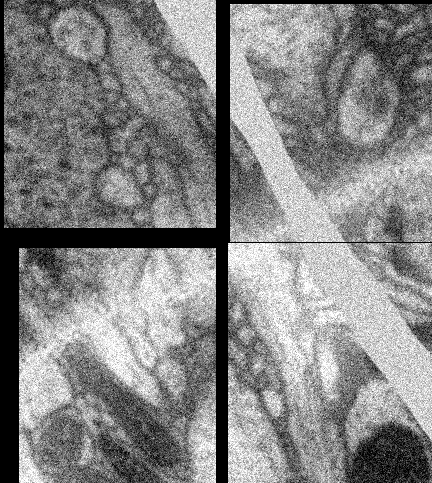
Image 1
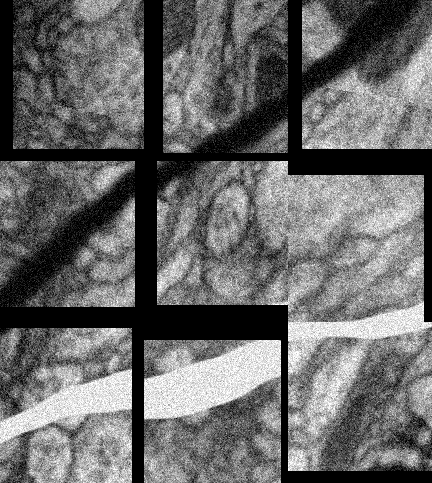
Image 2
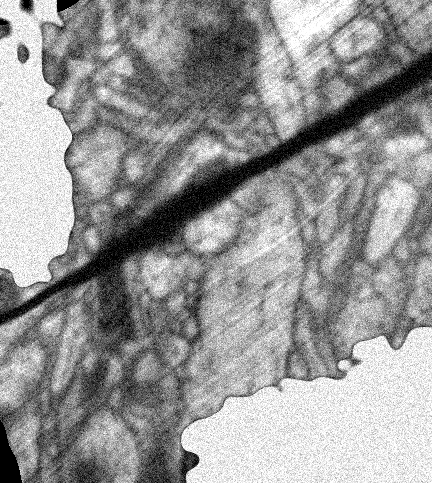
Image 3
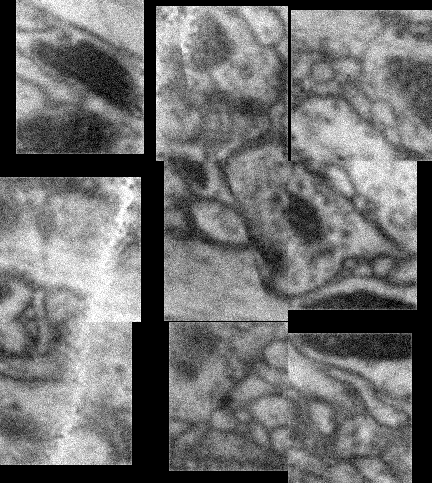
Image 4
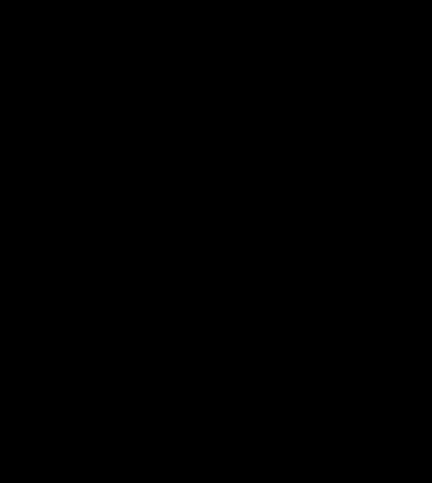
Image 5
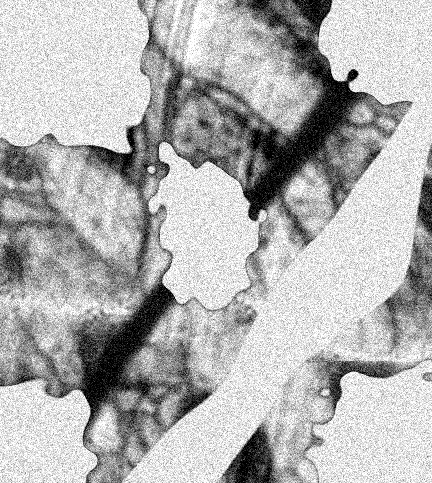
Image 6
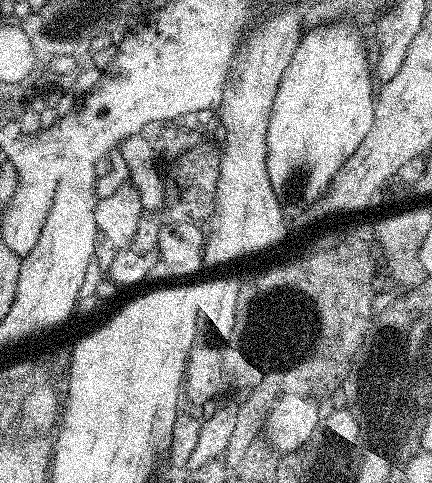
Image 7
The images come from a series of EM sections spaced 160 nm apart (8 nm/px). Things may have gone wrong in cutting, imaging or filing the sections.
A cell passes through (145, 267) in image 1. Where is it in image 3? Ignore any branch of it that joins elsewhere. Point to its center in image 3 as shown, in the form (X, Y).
(208, 229)

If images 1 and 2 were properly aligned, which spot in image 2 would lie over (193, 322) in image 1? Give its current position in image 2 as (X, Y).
(273, 200)

